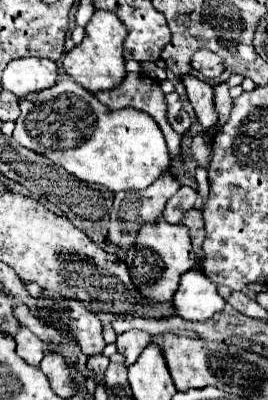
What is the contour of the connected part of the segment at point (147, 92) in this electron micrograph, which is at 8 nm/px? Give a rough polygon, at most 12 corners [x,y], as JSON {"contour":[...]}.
{"contour":[[144,72],[94,96],[112,110],[152,114],[178,160],[180,134],[166,120],[164,92]]}

